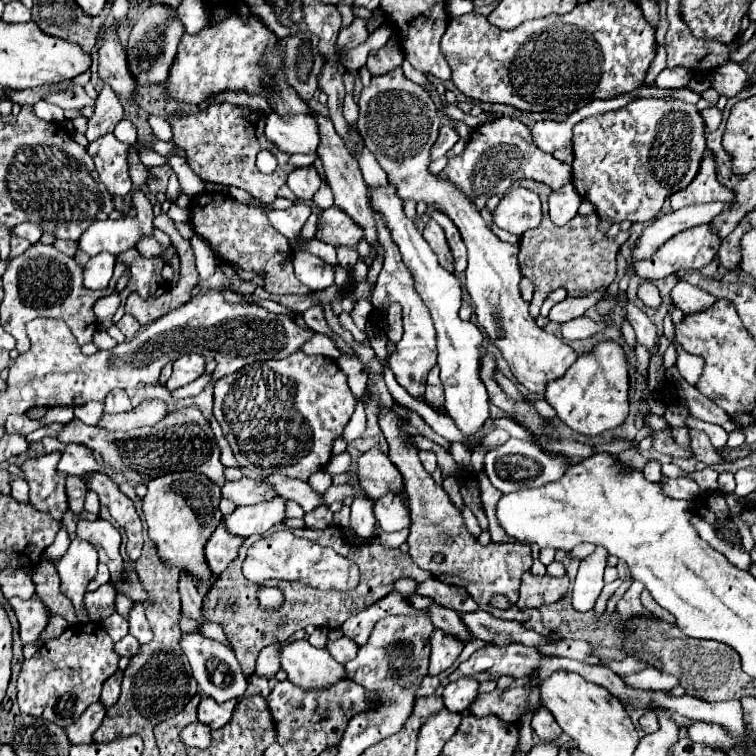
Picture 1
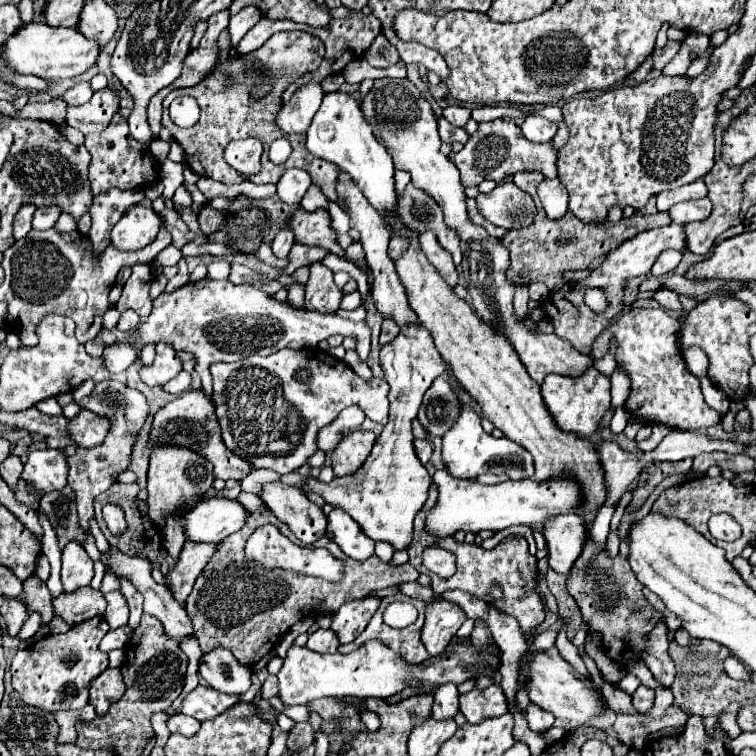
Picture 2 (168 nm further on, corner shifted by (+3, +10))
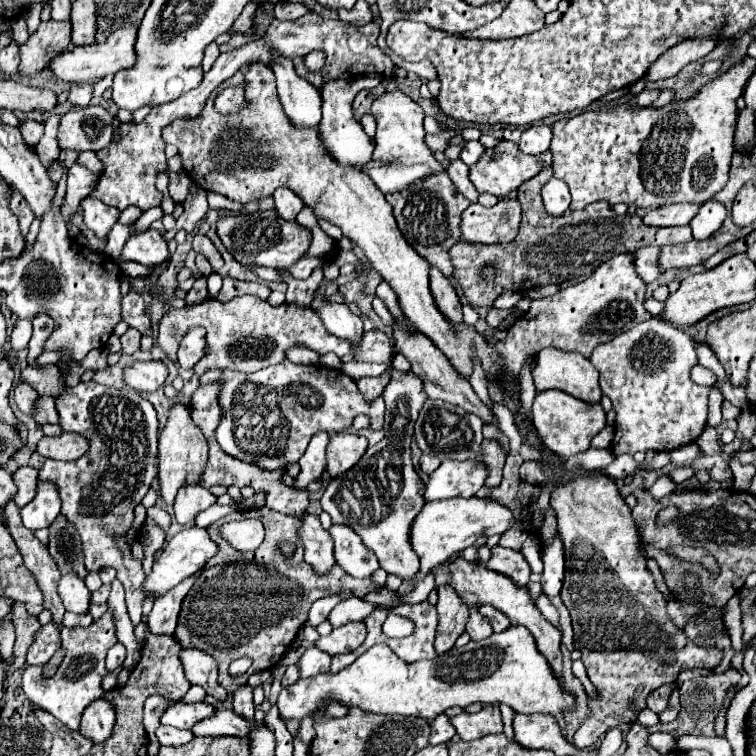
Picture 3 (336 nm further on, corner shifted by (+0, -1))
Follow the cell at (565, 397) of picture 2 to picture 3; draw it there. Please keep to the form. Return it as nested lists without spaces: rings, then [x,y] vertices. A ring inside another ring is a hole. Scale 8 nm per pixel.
[[[544,390],[534,398],[532,424],[548,450],[562,458],[570,458],[590,448],[590,440],[606,426],[606,412],[602,404],[588,404],[570,394],[564,394],[562,390]]]

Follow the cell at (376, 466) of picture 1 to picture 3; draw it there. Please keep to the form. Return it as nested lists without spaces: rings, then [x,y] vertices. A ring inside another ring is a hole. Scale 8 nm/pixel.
[[[354,432],[332,434],[326,450],[326,456],[328,456],[326,472],[330,474],[330,478],[346,474],[354,464],[358,464],[366,448],[368,448],[368,440],[360,434],[354,434]]]

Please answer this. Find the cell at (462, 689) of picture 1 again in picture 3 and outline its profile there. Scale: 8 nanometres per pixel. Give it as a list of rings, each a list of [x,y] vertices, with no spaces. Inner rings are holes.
[[[440,714],[440,716],[434,718],[434,722],[432,722],[432,734],[430,734],[430,742],[432,744],[448,742],[448,740],[452,740],[454,734],[456,734],[456,728],[452,726],[452,720],[446,714]]]

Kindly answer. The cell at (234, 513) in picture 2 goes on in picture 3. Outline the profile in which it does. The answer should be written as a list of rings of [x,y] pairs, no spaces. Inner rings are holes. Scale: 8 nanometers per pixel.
[[[192,524],[190,528],[184,528],[182,532],[178,532],[172,540],[166,542],[162,556],[154,562],[152,574],[146,578],[144,582],[144,590],[154,592],[154,596],[162,596],[164,592],[168,592],[168,588],[176,586],[178,582],[182,582],[184,578],[192,576],[192,572],[196,572],[198,568],[202,568],[214,554],[218,552],[218,544],[210,538],[206,528],[200,528],[196,524]]]

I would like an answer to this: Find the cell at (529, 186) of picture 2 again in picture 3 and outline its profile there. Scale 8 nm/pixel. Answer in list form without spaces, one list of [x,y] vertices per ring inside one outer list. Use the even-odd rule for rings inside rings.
[[[544,168],[538,176],[524,182],[518,188],[518,202],[522,204],[522,224],[520,234],[510,244],[456,244],[452,248],[452,264],[454,264],[454,278],[464,288],[464,296],[472,306],[488,306],[492,308],[494,300],[504,292],[512,290],[518,294],[526,294],[534,288],[548,286],[548,284],[564,284],[572,278],[584,278],[590,276],[598,266],[600,258],[610,258],[622,252],[634,252],[638,248],[650,246],[656,242],[656,246],[666,244],[678,244],[692,240],[692,232],[688,226],[670,226],[670,228],[654,228],[646,226],[640,216],[618,216],[614,210],[604,204],[596,202],[590,204],[584,210],[566,210],[564,216],[556,218],[550,216],[540,198],[540,190],[544,186],[544,180],[552,178],[552,170]],[[484,262],[490,262],[496,266],[498,276],[494,282],[480,280],[480,266]]]

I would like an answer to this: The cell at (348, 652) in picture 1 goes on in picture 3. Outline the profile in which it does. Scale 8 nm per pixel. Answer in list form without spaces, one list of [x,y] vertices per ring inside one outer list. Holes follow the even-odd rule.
[[[316,646],[304,650],[304,654],[300,656],[298,664],[300,664],[300,676],[308,678],[308,676],[316,676],[320,672],[328,672],[330,670],[330,662],[332,656]]]

